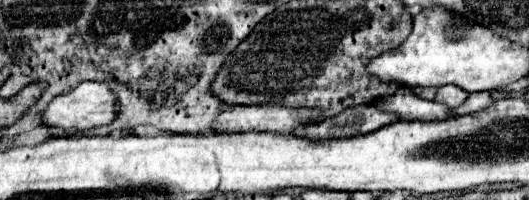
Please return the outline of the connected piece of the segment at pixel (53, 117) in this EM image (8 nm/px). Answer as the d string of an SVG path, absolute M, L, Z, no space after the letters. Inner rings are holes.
M86 81L80 83L78 87L74 87L68 93L62 93L58 97L54 97L48 107L42 111L40 121L46 127L56 127L56 129L90 129L90 127L98 127L98 125L108 125L112 123L112 119L116 117L116 97L110 91L110 87L106 83L94 83L94 81Z

